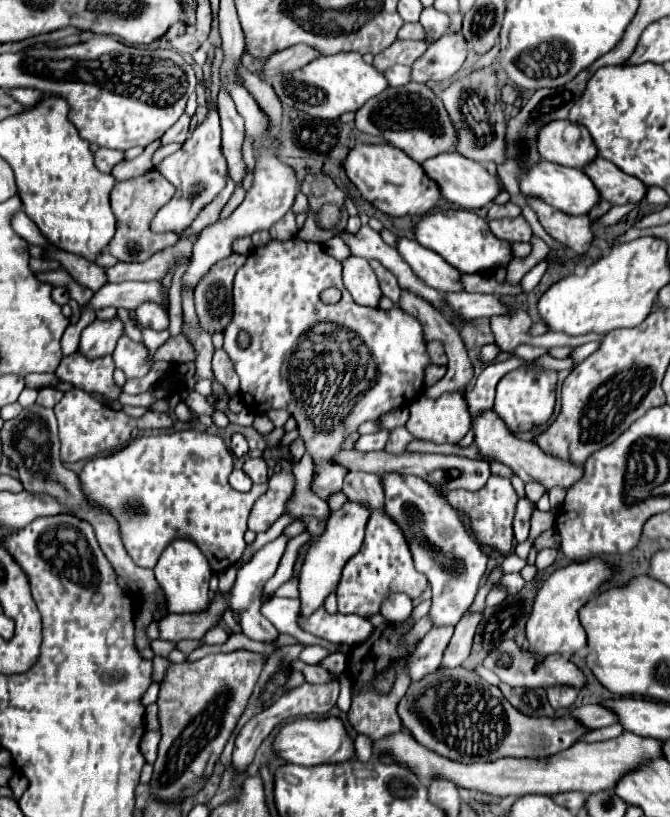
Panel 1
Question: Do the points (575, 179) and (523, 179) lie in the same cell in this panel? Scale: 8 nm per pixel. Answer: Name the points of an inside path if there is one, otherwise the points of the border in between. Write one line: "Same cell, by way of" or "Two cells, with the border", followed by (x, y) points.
Same cell, by way of (551, 179)

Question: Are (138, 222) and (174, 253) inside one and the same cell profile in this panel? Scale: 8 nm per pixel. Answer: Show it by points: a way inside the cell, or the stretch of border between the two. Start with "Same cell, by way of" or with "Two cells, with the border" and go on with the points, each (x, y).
Two cells, with the border (119, 261), (127, 263), (145, 262), (156, 252), (160, 252), (160, 250), (168, 248), (168, 246), (176, 245), (179, 237)

